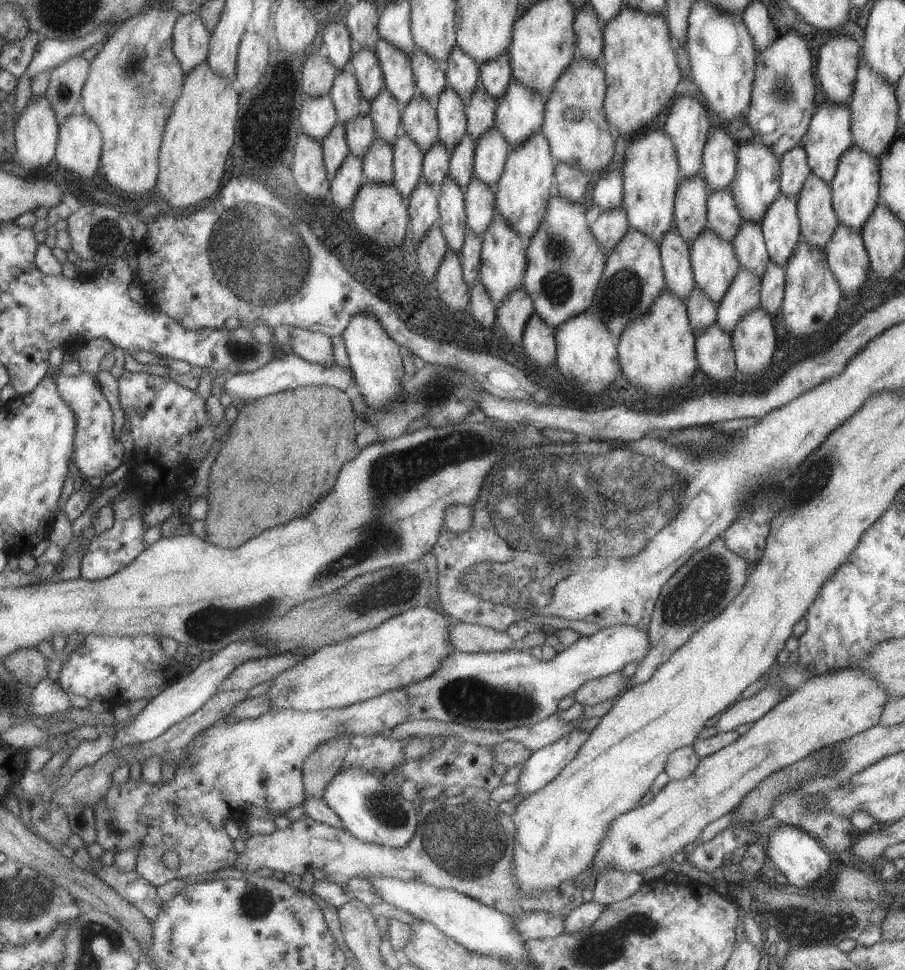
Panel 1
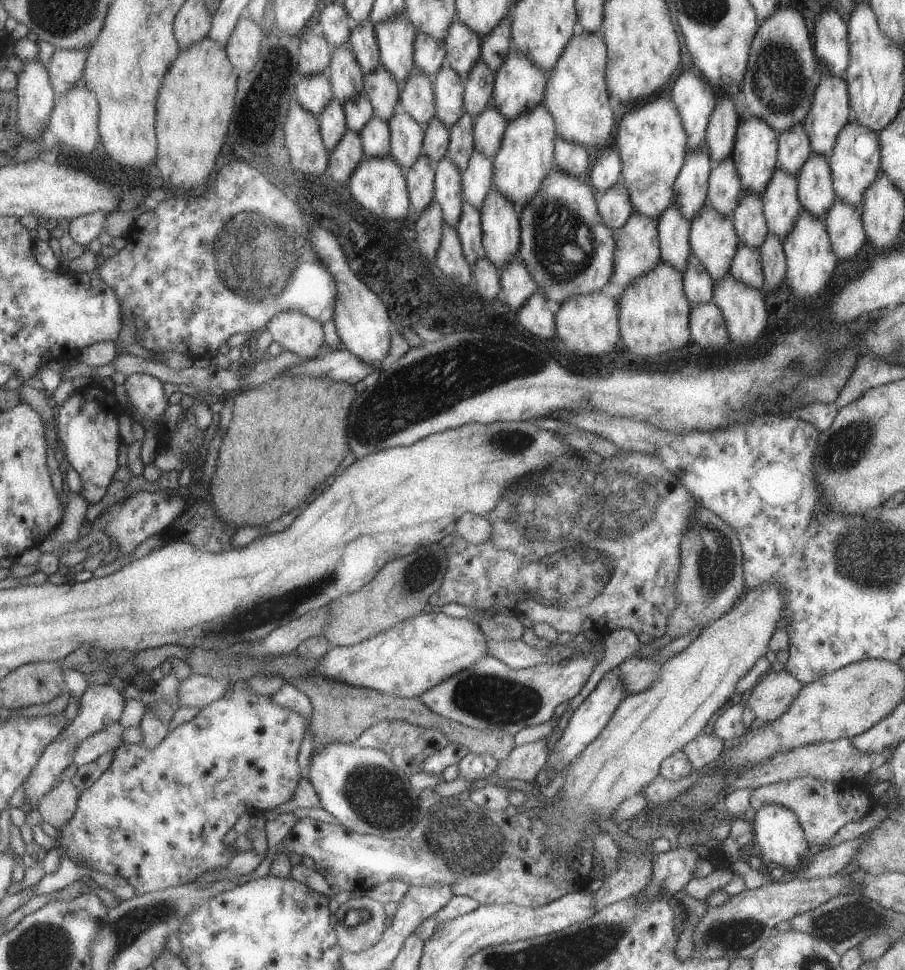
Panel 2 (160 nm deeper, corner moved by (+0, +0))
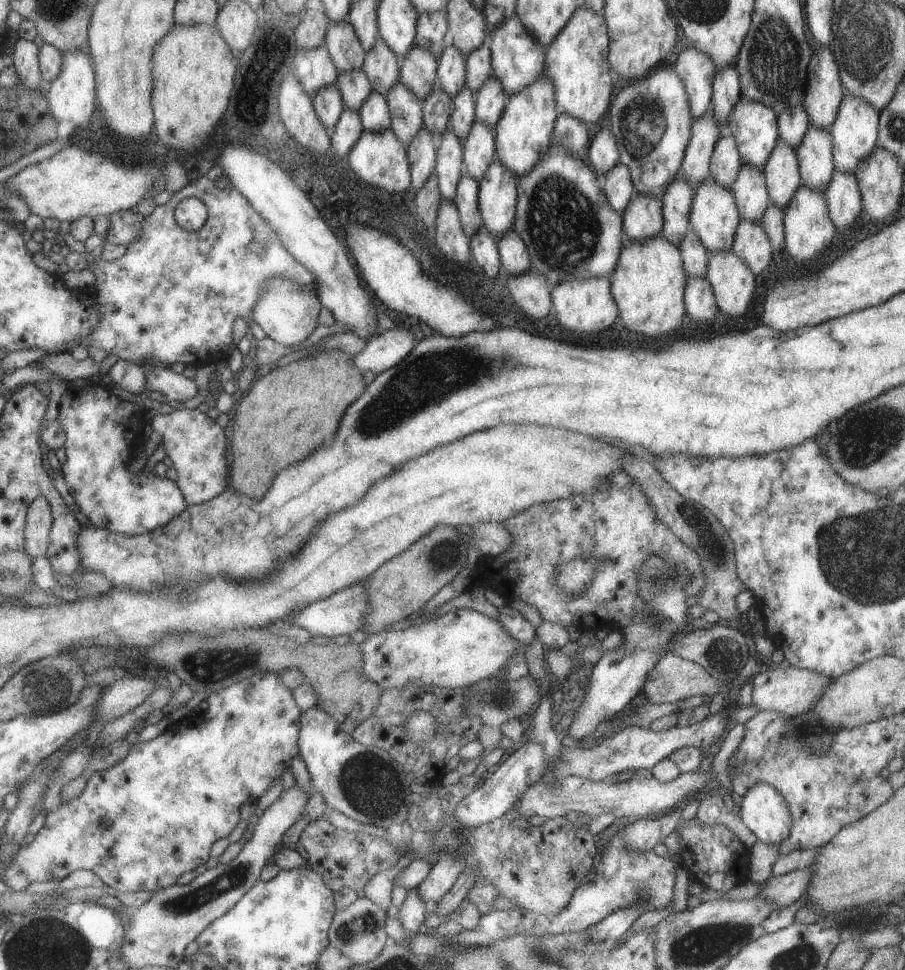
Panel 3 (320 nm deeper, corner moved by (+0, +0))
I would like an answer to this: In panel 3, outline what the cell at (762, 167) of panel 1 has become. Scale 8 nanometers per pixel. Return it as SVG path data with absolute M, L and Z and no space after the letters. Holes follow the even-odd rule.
M742 96L737 100L737 104L733 106L733 110L727 116L727 126L725 129L731 134L735 140L737 152L743 166L753 166L755 170L763 170L771 150L777 144L778 129L776 124L776 116L767 106L763 106L761 102L753 102Z

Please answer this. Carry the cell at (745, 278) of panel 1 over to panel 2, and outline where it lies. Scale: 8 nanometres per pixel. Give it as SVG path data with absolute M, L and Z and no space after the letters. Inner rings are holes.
M738 243L730 262L729 273L743 284L762 290L764 288L764 276L761 261L758 248Z

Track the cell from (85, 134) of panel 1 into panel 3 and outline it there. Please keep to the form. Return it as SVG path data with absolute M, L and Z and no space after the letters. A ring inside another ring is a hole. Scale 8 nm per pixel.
M73 50L73 52L63 52L63 64L61 64L60 74L48 84L46 91L46 104L49 113L59 123L68 121L73 126L85 128L89 124L89 118L94 110L96 97L96 83L94 80L93 68L89 56L83 50Z

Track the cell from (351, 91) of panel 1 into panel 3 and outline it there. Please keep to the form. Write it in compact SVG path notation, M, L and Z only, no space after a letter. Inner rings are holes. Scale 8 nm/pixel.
M346 19L328 24L323 45L338 71L362 68L365 50Z

